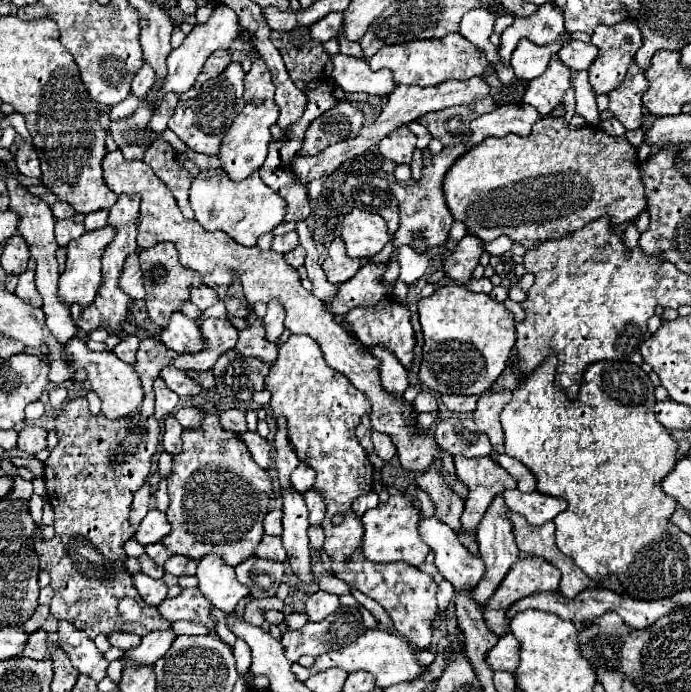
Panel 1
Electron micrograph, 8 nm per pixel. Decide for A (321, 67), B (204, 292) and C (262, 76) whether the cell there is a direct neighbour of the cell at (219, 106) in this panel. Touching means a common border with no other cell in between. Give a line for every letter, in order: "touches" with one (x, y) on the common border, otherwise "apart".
A: apart
B: apart
C: touches (243, 88)

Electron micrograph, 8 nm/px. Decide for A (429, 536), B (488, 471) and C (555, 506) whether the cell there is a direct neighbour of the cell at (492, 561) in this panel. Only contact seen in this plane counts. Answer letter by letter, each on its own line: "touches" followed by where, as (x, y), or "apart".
A: touches (483, 573)
B: touches (486, 510)
C: touches (505, 502)

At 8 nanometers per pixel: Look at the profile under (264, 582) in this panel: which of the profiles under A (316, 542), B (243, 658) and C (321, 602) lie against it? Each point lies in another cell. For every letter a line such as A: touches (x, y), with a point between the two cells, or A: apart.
A: apart
B: apart
C: apart

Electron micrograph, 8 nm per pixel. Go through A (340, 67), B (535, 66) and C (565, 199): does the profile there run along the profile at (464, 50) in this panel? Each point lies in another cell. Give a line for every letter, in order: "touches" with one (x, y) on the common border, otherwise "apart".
A: touches (384, 69)
B: apart
C: apart

